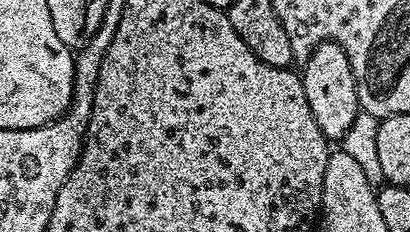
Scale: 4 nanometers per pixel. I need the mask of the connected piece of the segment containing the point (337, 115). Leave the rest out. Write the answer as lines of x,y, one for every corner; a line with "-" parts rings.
321,43
313,50
311,57
304,60
303,67
305,71
300,72
300,77
303,81
303,93
307,93
307,105
311,105
311,113
315,116
319,129
323,129
325,138
339,141
347,133
347,129
351,129
357,112
361,110
351,61
337,43

